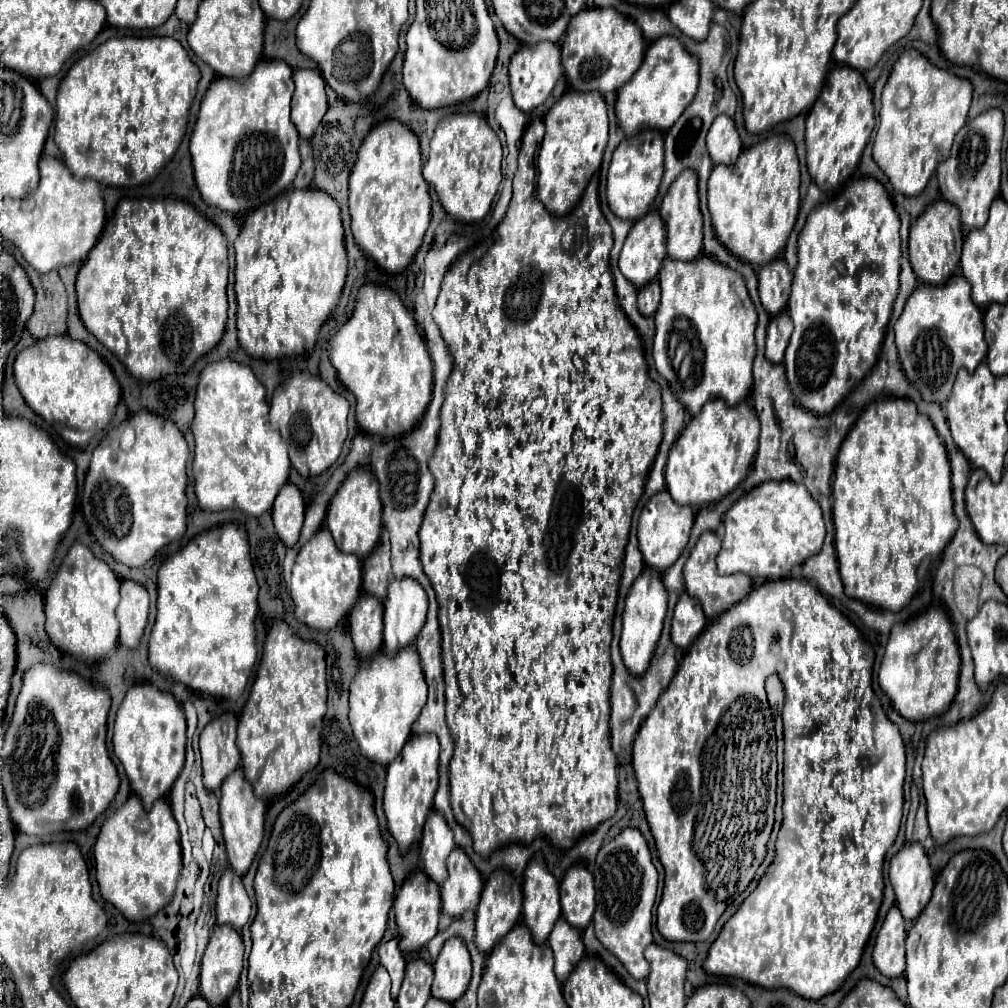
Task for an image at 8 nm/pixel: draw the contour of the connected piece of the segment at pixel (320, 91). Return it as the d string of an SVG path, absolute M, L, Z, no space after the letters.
M296 70L296 90L292 96L292 122L300 132L300 138L310 140L320 126L328 104L324 92L324 78L318 70Z

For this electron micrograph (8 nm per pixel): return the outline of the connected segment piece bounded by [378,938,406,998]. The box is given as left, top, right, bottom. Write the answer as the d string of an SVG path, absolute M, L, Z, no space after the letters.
M392 938L390 942L382 944L378 948L380 954L380 964L388 970L390 978L392 978L392 998L398 996L398 990L402 986L402 978L404 978L404 970L406 970L406 960L398 948L398 940Z

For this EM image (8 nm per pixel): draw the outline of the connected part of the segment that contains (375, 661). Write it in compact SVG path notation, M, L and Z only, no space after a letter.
M416 648L402 650L396 658L378 652L366 660L360 660L360 670L350 686L350 726L360 752L382 766L388 766L396 754L400 754L404 742L410 736L412 724L420 716L426 704L426 682L420 670L420 658Z

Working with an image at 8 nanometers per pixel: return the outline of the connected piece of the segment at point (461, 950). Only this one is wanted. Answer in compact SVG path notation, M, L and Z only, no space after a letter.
M450 938L434 964L432 996L454 1002L460 996L464 996L470 978L472 964L468 948L464 946L464 942L460 942L460 938Z

